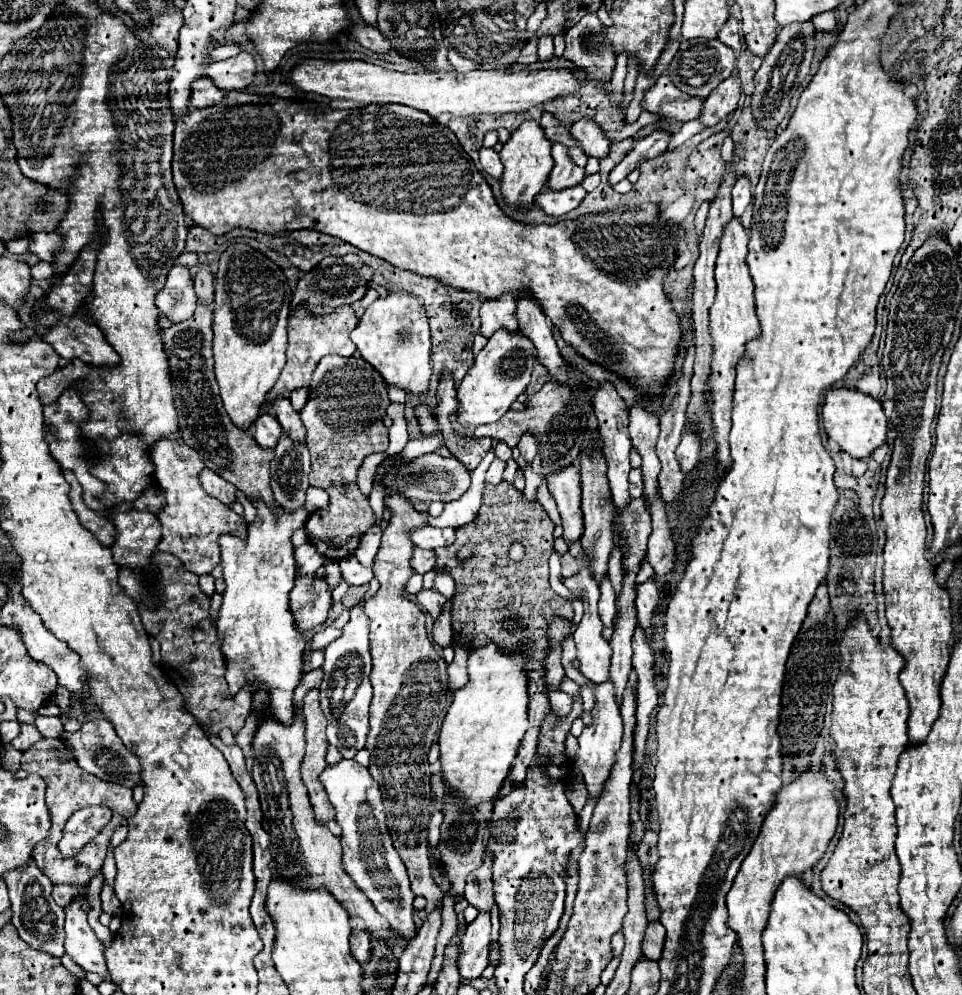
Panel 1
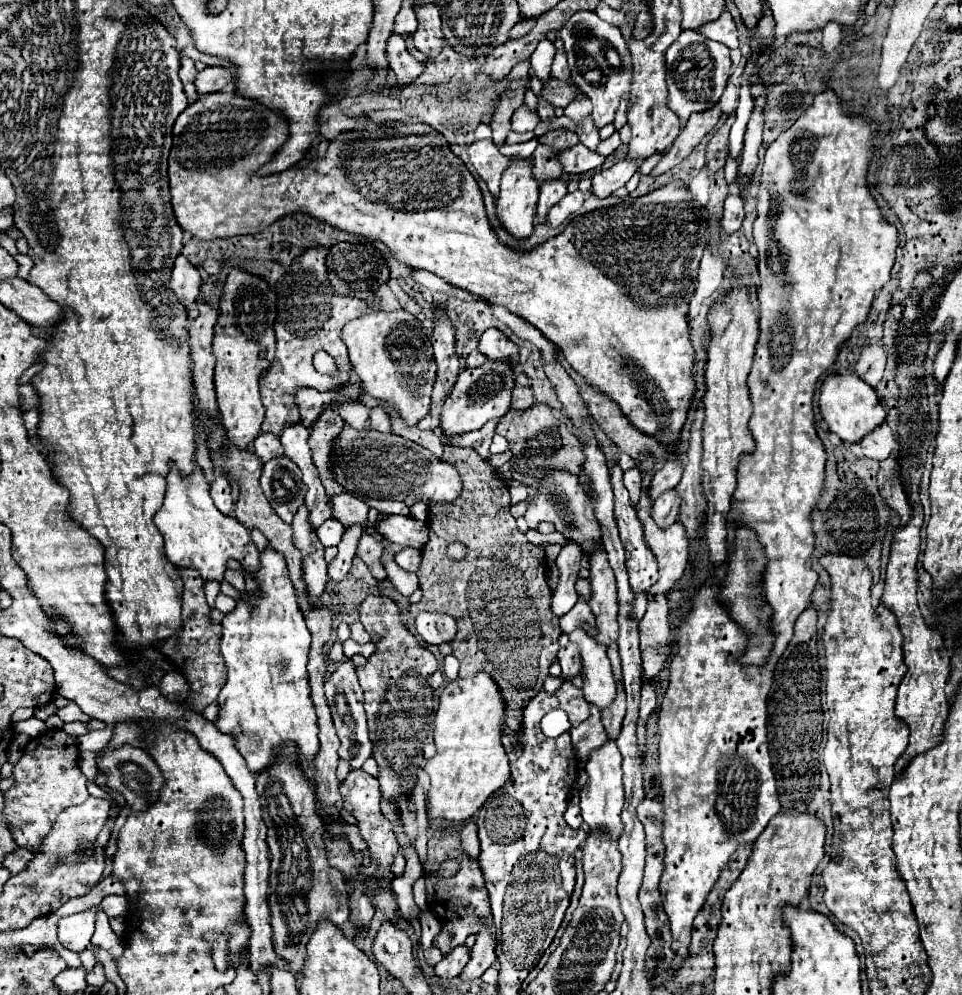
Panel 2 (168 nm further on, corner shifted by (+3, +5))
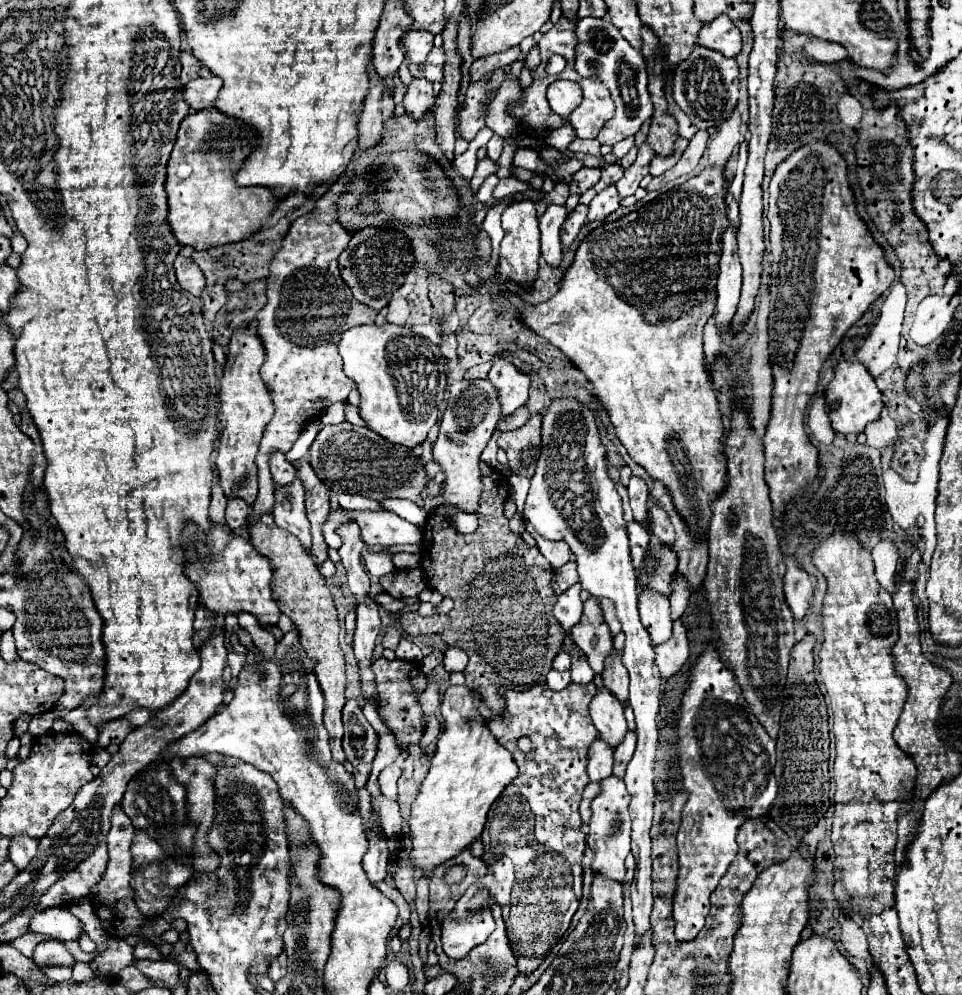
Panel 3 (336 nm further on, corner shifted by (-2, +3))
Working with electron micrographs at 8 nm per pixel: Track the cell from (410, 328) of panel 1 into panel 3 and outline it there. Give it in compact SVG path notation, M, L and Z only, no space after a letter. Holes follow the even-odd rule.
M394 323L350 327L342 335L338 349L344 359L344 373L356 381L362 395L360 415L366 419L368 427L392 443L406 447L422 443L438 419L440 401L446 389L446 359L442 357L440 349L426 337L412 333L412 329Z

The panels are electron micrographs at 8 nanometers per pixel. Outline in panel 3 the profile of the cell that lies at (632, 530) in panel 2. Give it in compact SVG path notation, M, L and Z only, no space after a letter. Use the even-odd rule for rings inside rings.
M640 587L638 609L640 609L642 625L648 629L652 637L652 645L666 641L672 635L670 605L662 593L652 591L650 587Z

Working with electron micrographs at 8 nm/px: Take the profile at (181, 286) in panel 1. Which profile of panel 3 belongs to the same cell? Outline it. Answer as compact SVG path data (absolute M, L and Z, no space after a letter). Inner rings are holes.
M178 255L176 257L174 269L176 269L176 277L178 277L180 287L186 289L188 293L200 297L202 291L204 291L204 287L206 287L202 269L190 257L184 257L184 255Z

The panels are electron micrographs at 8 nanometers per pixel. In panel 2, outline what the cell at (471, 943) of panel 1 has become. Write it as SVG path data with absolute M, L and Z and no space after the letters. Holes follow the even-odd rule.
M459 945L459 947L455 947L449 955L445 955L445 957L435 965L435 975L441 977L441 979L457 977L457 975L461 973L461 969L465 967L467 961L469 961L467 949L465 949L465 945Z

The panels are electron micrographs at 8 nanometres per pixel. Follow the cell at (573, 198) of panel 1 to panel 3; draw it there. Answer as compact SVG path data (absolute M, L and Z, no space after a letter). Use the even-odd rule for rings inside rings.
M582 203L576 205L574 211L570 211L570 215L566 217L566 221L562 225L562 231L560 231L560 237L562 237L562 245L564 247L570 247L570 243L574 241L574 237L580 231L580 227L584 225L586 215L588 215L588 205L582 205Z

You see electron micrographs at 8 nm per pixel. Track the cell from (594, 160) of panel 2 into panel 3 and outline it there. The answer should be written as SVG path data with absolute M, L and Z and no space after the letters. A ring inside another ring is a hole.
M582 167L572 175L572 181L568 183L570 193L584 193L590 189L596 181L600 179L600 169L598 167Z

